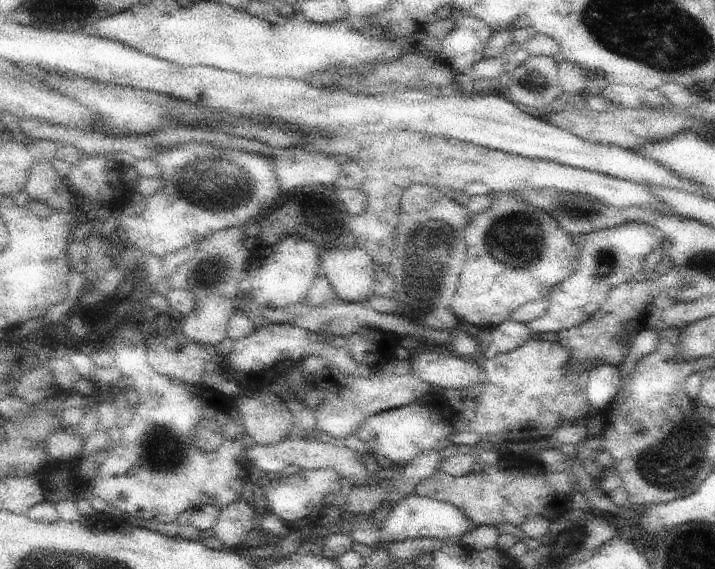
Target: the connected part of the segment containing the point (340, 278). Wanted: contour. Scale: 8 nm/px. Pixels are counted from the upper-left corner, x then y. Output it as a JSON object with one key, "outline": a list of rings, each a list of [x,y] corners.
{"outline":[[[356,248],[356,250],[352,250],[352,252],[346,252],[346,250],[330,252],[330,254],[326,254],[326,258],[322,260],[322,266],[324,266],[326,276],[340,300],[366,303],[366,300],[373,295],[373,290],[377,287],[375,282],[376,265],[368,258],[368,254],[362,252],[360,248]]]}

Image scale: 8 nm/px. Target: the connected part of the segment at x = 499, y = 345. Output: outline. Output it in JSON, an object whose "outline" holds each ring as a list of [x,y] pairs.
{"outline":[[[514,319],[505,320],[500,326],[491,330],[491,336],[485,345],[483,359],[493,359],[496,355],[512,352],[523,345],[532,336],[531,330],[525,324]]]}

